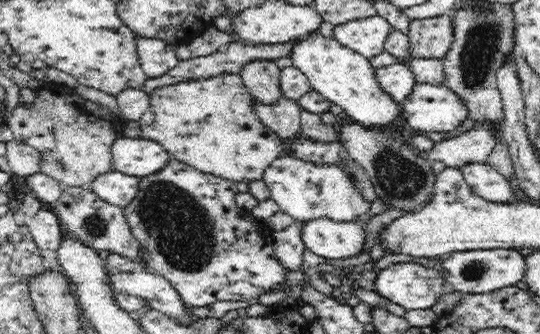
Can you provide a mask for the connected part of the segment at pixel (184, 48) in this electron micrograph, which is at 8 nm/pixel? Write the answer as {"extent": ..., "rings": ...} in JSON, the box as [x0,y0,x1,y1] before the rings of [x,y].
{"extent":[175,25,235,60],"rings":[[[213,25],[206,28],[198,37],[175,48],[176,57],[181,60],[190,60],[198,56],[208,56],[234,42],[235,39],[216,29]]]}

